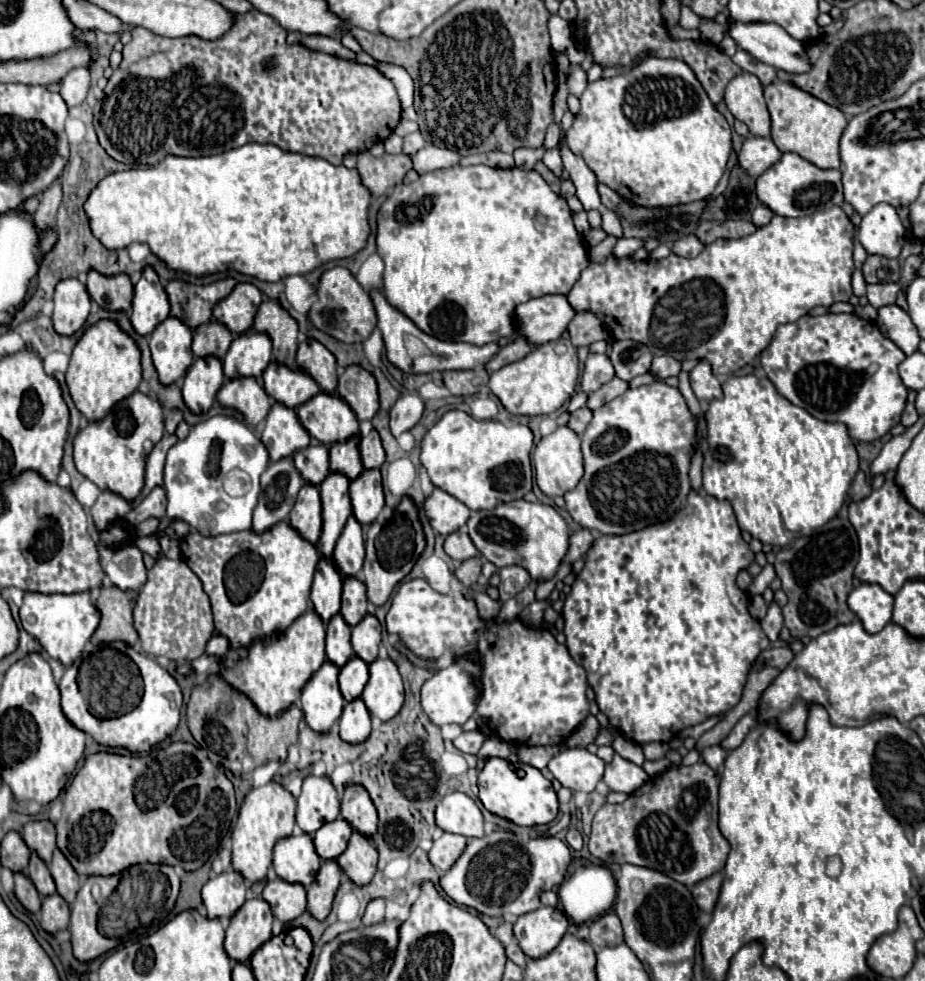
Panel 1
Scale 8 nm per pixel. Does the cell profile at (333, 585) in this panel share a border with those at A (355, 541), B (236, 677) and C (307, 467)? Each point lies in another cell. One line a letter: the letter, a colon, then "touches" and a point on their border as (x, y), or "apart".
A: touches (337, 569)
B: touches (317, 615)
C: apart

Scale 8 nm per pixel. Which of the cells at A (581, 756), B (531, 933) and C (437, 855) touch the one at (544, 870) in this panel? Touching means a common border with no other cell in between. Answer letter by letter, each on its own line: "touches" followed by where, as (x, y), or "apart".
A: apart
B: touches (527, 912)
C: touches (457, 859)

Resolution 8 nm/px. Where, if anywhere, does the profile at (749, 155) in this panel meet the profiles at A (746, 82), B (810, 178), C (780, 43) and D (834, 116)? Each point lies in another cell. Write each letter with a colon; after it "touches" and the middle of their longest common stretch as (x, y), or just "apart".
A: touches (759, 136)
B: touches (769, 166)
C: apart
D: touches (775, 144)

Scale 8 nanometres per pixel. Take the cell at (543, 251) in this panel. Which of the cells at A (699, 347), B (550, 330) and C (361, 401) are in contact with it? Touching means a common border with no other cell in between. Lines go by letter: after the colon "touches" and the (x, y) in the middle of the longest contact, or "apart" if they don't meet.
A: touches (578, 278)
B: touches (526, 302)
C: apart

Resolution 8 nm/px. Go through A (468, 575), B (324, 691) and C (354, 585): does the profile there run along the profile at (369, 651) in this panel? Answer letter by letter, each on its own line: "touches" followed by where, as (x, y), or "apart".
A: apart
B: apart
C: touches (360, 620)

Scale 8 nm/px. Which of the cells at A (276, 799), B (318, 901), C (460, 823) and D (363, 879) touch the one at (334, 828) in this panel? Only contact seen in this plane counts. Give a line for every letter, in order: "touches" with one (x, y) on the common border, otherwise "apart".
A: apart
B: touches (328, 859)
C: apart
D: touches (346, 848)

